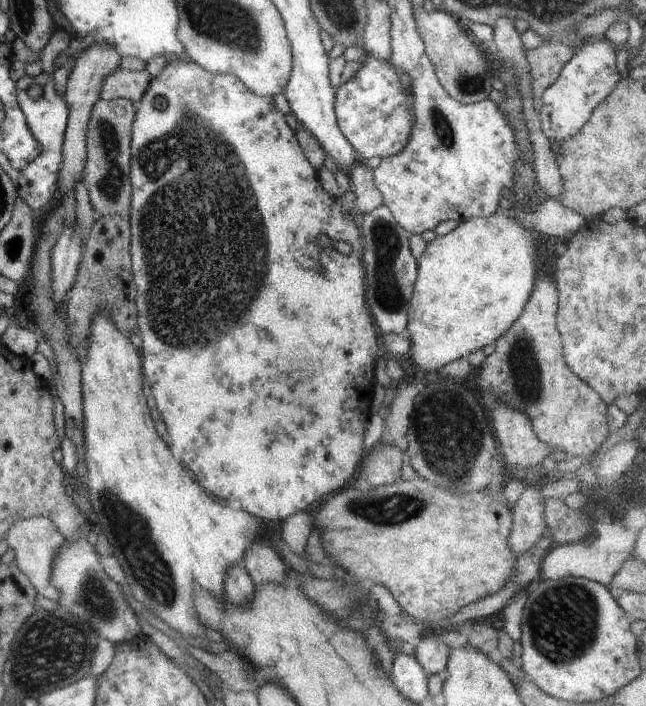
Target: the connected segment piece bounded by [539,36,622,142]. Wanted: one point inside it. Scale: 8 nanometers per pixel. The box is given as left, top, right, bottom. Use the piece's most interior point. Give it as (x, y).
(587, 79)

